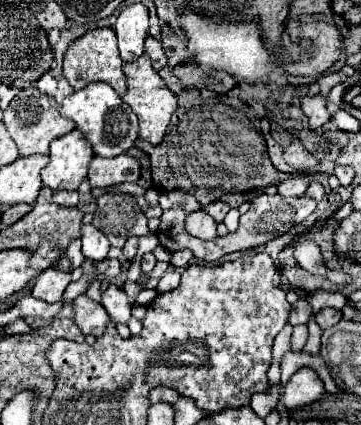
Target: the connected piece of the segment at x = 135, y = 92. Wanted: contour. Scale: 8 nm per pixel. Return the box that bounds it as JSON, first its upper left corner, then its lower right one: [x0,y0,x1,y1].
[121,55,177,145]

